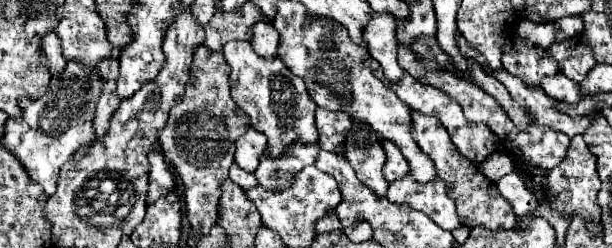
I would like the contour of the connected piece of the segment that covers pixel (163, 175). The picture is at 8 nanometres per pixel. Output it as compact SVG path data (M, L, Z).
M150 151L148 153L150 161L150 187L148 187L148 203L150 199L158 199L158 193L162 191L172 191L174 187L174 173L170 171L170 165L164 161L164 155L160 151Z

